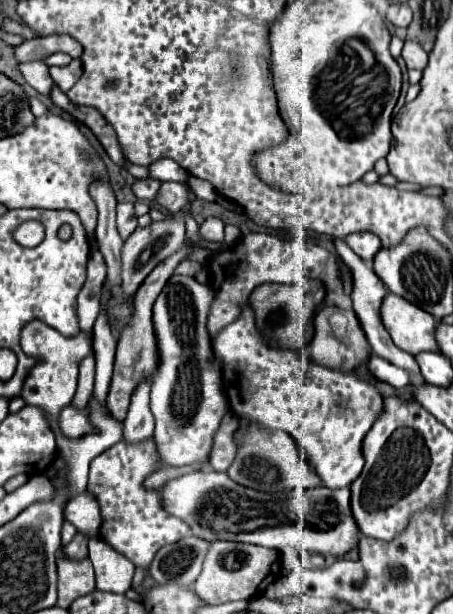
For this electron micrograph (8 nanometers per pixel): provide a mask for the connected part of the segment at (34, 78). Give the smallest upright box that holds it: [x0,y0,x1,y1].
[18,60,54,94]

